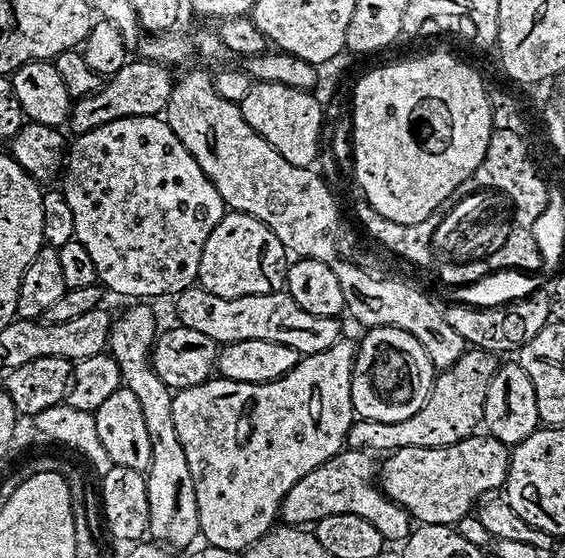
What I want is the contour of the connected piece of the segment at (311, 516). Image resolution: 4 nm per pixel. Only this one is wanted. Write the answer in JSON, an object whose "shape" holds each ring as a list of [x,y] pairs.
{"shape":[[[342,449],[332,455],[326,463],[311,469],[283,497],[280,518],[289,525],[315,525],[323,517],[335,513],[355,513],[363,521],[371,521],[375,529],[387,541],[404,541],[411,530],[411,516],[397,503],[392,503],[375,482],[379,475],[379,463],[368,451]]]}

